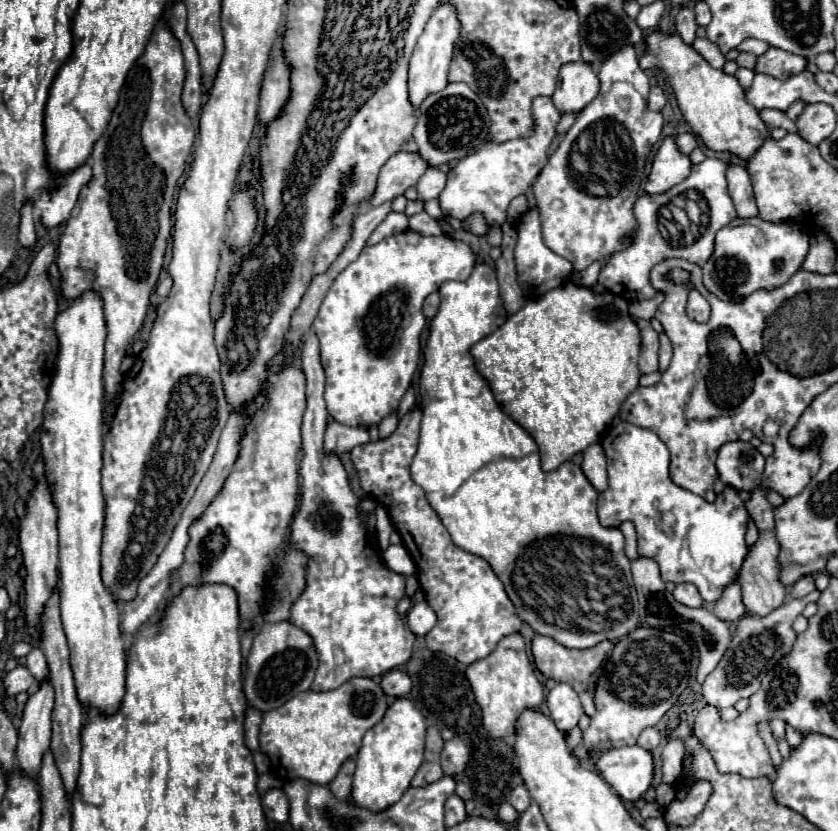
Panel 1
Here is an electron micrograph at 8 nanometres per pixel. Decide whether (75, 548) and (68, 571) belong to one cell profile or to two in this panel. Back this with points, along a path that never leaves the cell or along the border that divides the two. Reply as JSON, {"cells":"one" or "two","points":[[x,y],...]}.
{"cells":"one","points":[[73,560]]}

